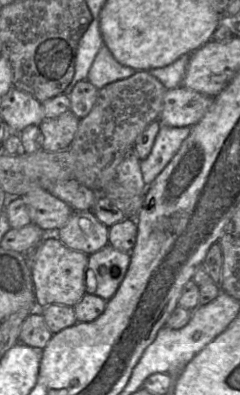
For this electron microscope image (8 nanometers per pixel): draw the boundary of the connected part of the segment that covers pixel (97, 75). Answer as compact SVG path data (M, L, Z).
M105 45L99 50L88 72L87 80L98 90L107 84L126 79L137 71L119 63Z

